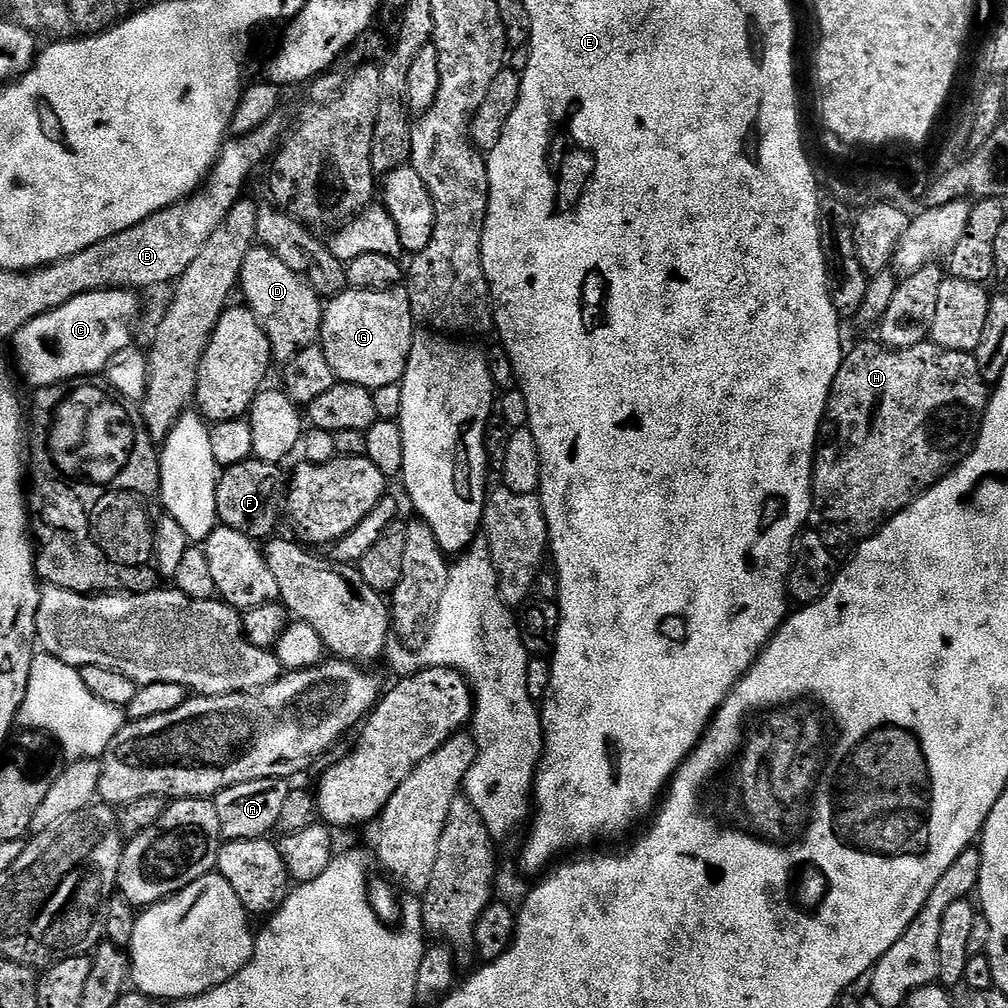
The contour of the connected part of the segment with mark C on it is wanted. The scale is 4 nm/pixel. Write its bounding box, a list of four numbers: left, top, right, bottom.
[10,289,140,390]

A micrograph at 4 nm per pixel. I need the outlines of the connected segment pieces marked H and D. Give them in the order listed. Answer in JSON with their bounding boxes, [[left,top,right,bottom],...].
[[812,342,990,538],[238,246,324,362]]

